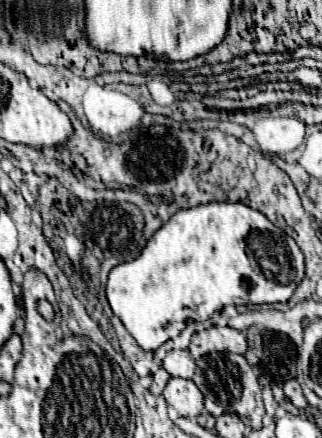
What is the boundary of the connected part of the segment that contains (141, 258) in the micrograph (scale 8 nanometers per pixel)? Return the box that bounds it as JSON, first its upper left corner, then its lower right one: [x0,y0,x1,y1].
[106,203,302,351]

